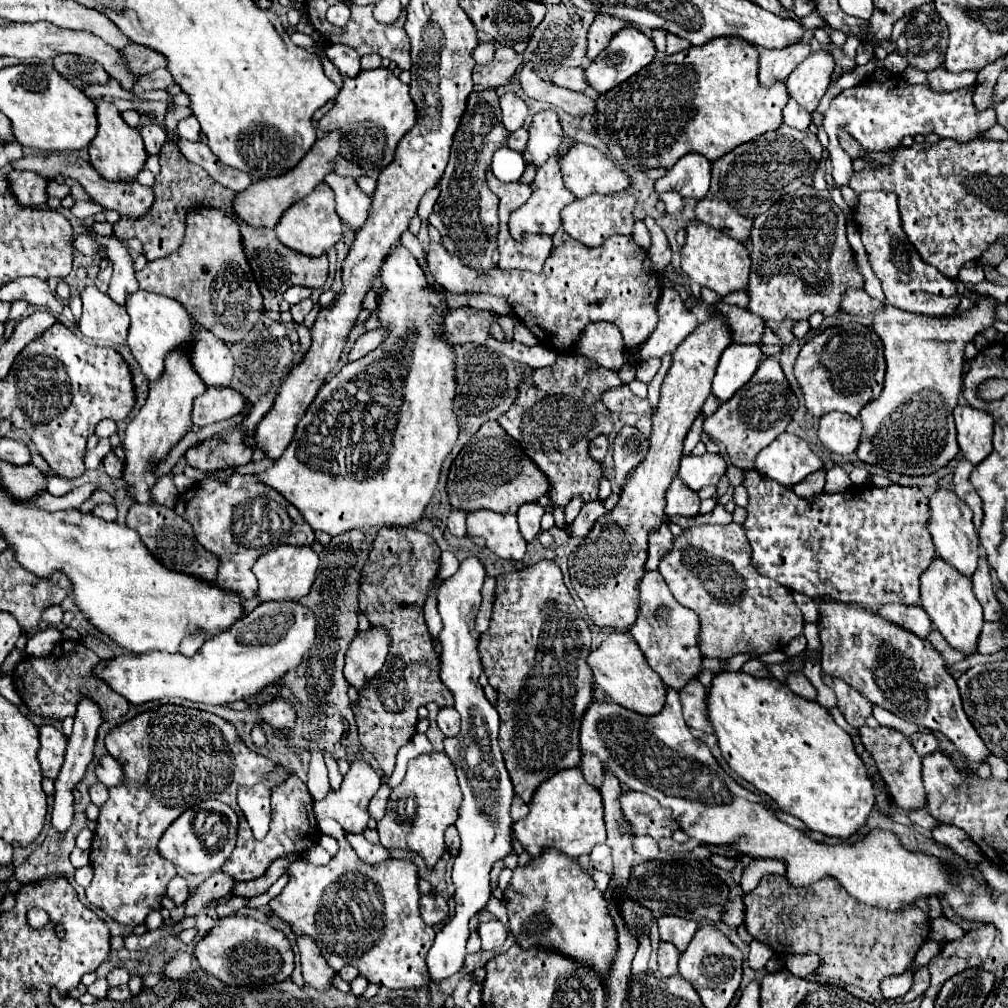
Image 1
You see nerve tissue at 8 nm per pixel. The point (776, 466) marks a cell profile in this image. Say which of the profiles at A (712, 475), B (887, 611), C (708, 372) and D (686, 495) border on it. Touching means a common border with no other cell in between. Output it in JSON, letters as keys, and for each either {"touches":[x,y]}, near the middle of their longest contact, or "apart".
{"A":"apart","B":"apart","C":"apart","D":"apart"}

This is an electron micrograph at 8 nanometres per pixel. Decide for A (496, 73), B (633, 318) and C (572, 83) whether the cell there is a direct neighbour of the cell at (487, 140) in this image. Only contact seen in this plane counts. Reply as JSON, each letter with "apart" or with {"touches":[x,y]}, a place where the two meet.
{"A":{"touches":[483,90]},"B":{"touches":[462,261]},"C":"apart"}

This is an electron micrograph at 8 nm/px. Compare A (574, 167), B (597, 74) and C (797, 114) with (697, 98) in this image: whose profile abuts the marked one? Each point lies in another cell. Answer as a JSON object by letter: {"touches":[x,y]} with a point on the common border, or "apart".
{"A":{"touches":[616,163]},"B":{"touches":[631,76]},"C":{"touches":[782,111]}}

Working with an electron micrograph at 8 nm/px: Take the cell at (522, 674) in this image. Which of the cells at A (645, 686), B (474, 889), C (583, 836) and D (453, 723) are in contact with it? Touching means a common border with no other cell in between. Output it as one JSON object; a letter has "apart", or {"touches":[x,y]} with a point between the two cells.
{"A":{"touches":[589,666]},"B":{"touches":[498,739]},"C":{"touches":[549,778]},"D":"apart"}

